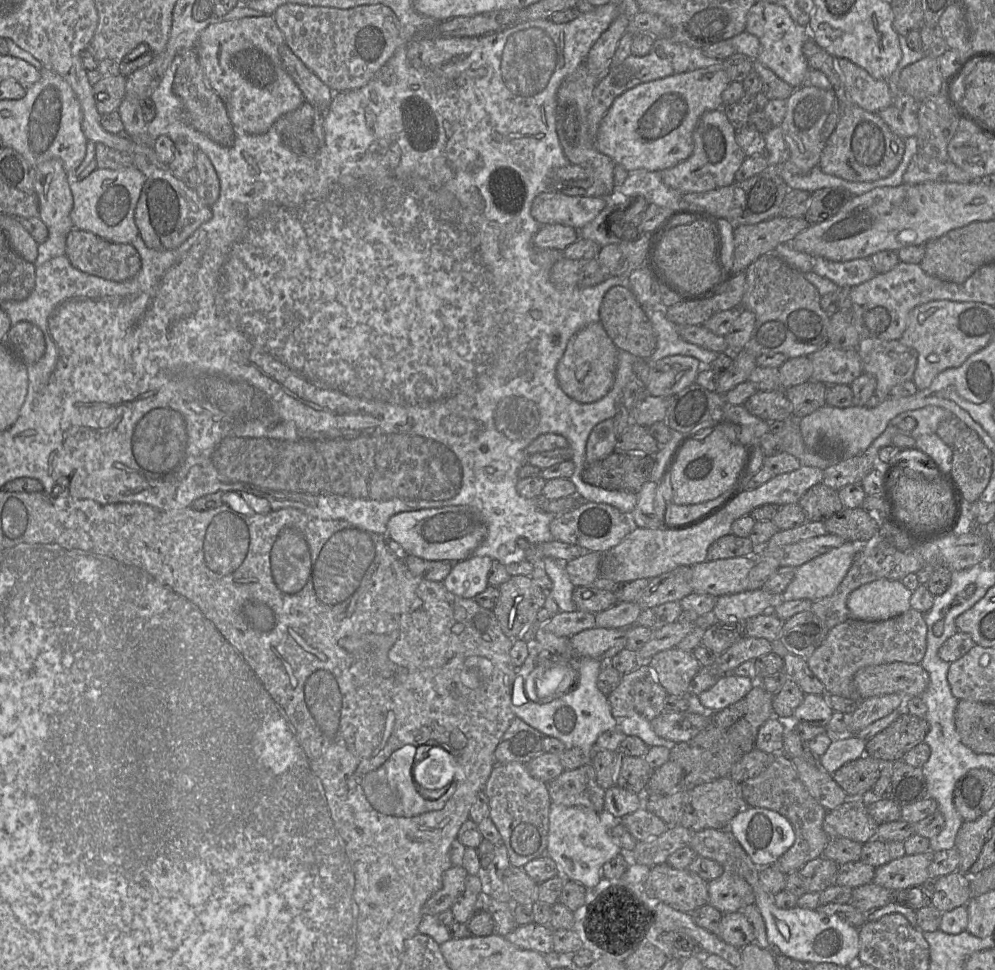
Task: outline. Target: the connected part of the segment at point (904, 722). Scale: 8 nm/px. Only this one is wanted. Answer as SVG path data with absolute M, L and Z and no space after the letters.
M901 709L897 718L866 742L867 755L882 763L903 760L915 746L924 742L930 725L925 716Z

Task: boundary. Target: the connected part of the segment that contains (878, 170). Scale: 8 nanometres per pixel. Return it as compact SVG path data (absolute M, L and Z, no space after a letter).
M811 36L805 41L802 51L809 68L826 75L840 105L840 119L820 157L821 170L852 182L871 182L890 176L903 158L904 138L894 133L878 113L861 108L851 99L843 75L837 69L836 57L821 48Z

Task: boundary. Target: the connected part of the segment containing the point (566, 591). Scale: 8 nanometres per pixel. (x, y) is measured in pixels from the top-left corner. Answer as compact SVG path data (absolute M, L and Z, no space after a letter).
M543 558L542 564L552 581L551 596L558 604L561 612L576 611L577 607L573 601L574 584L571 582L565 568L565 563L553 558Z

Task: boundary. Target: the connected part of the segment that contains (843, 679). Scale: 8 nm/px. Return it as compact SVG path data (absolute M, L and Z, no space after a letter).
M910 608L894 618L868 622L848 618L829 630L822 644L807 659L808 666L825 687L826 694L859 699L854 675L864 667L903 662L920 664L927 649L927 625L921 612Z

